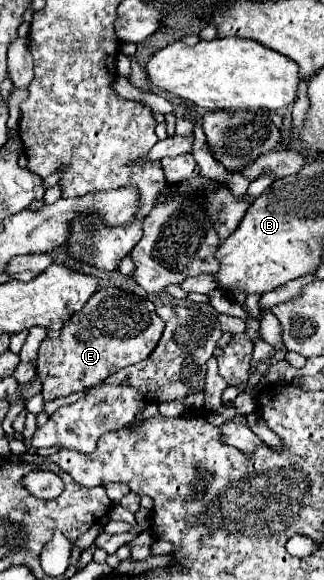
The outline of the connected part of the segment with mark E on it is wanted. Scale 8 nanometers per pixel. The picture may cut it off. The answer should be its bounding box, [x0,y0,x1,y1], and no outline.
[37,287,165,401]

